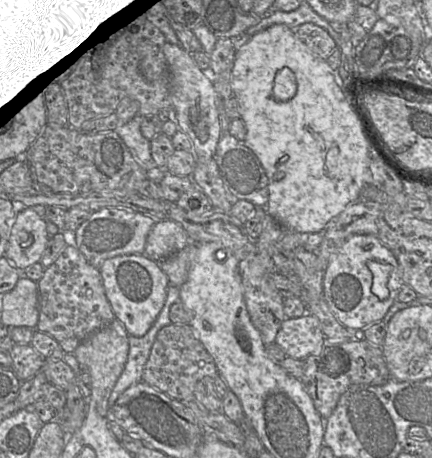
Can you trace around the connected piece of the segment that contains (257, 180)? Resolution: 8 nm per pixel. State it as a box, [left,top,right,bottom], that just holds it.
[214,131,269,207]

